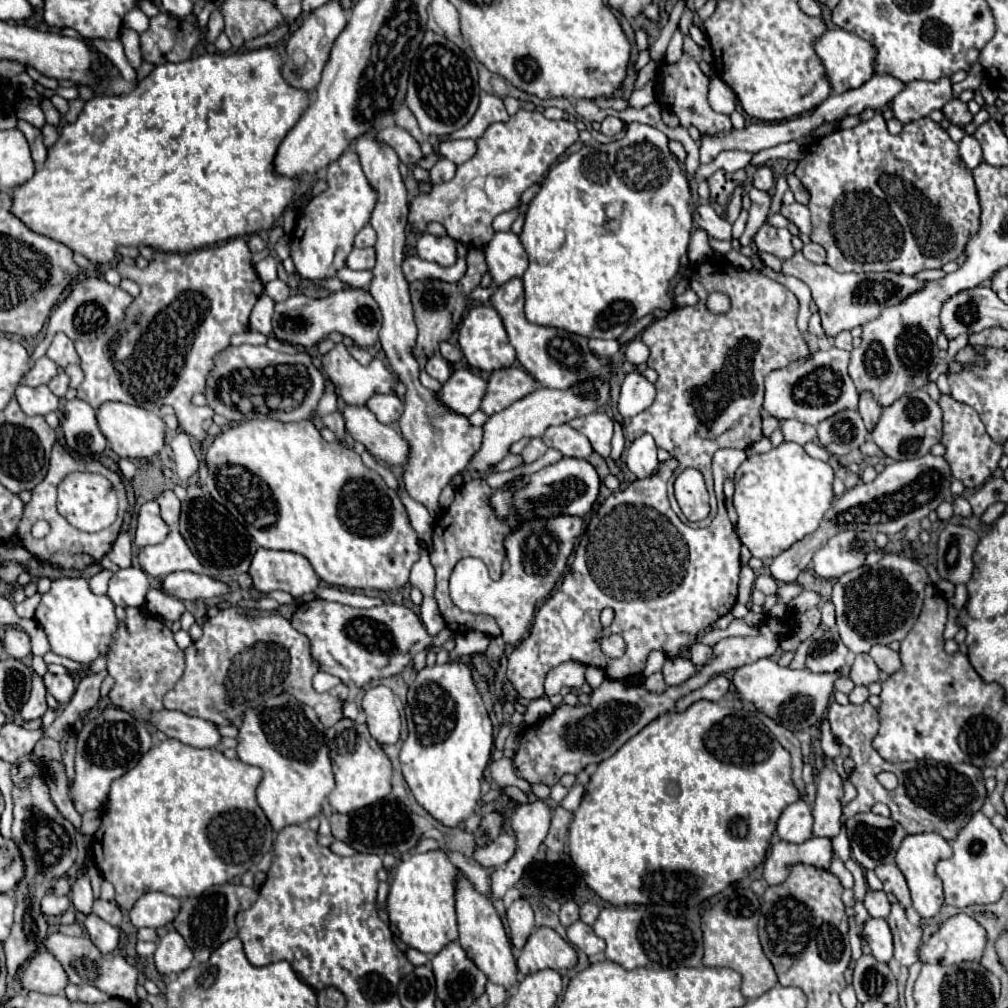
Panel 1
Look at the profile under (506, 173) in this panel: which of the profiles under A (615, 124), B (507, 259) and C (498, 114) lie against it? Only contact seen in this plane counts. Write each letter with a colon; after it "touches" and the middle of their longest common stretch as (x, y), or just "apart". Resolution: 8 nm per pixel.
A: apart
B: touches (489, 240)
C: touches (492, 124)

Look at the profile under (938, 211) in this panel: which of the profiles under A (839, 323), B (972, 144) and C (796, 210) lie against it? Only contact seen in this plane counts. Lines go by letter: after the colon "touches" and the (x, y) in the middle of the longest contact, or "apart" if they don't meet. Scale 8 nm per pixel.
A: touches (867, 272)
B: touches (962, 158)
C: touches (809, 217)

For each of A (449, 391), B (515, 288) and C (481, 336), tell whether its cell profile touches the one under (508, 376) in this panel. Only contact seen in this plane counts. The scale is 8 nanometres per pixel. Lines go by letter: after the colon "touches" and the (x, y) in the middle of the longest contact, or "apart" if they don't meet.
A: touches (484, 393)
B: touches (529, 372)
C: touches (501, 368)

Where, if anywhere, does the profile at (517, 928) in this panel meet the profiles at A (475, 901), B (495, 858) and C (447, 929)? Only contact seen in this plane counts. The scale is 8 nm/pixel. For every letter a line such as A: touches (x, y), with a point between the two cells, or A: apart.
A: touches (511, 943)
B: apart
C: apart

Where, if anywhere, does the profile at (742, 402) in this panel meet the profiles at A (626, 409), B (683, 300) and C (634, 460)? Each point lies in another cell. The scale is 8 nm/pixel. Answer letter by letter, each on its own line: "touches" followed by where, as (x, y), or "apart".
A: touches (647, 406)
B: touches (693, 304)
C: touches (643, 434)

